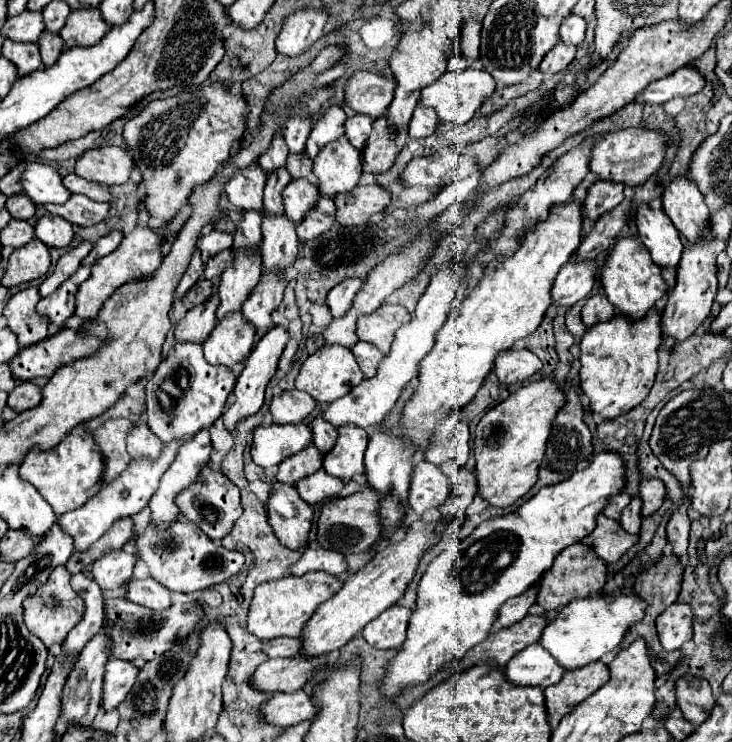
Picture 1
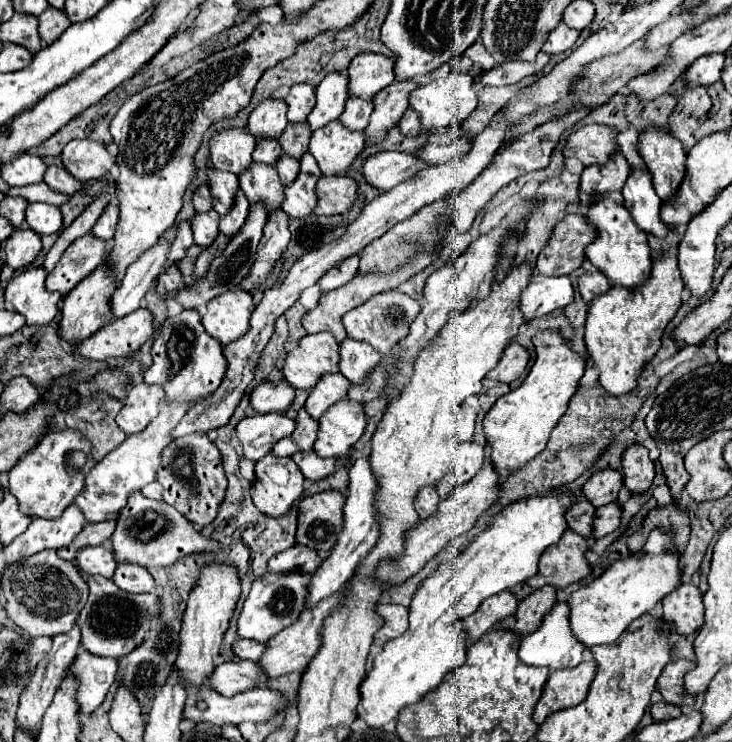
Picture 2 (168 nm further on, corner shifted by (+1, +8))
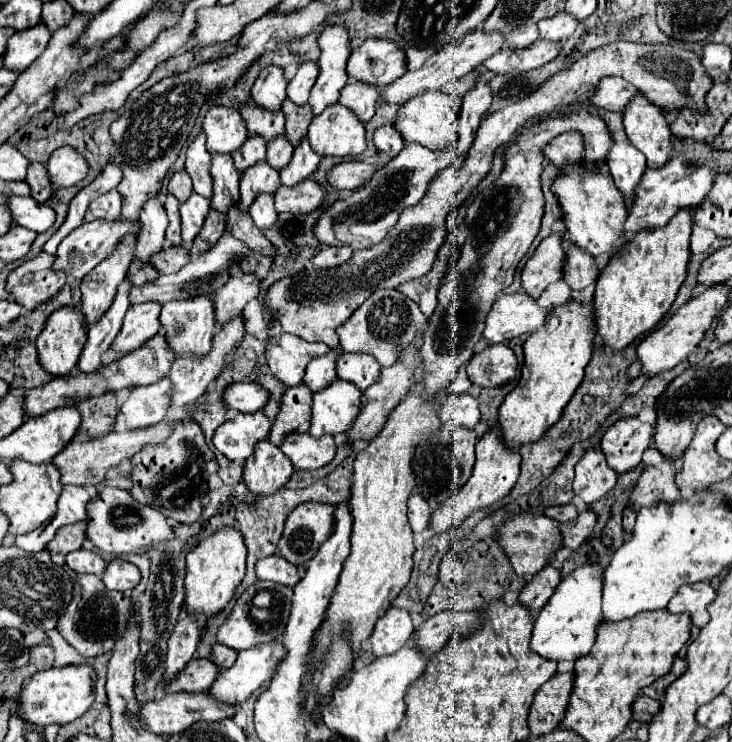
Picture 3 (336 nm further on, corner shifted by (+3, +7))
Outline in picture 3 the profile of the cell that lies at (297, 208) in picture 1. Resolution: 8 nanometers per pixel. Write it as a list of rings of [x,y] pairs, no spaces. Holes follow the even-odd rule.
[[[285,135],[267,145],[267,161],[275,171],[281,171],[291,161],[291,157],[293,157],[293,147],[285,139]]]

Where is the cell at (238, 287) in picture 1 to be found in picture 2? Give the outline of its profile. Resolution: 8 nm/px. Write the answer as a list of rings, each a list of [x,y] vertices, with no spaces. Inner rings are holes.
[[[239,188],[239,196],[235,196],[235,208],[231,208],[231,212],[221,216],[221,224],[219,230],[227,236],[233,236],[235,232],[239,232],[239,228],[243,226],[245,218],[249,214],[249,204],[247,204],[247,196],[243,196],[243,190]]]

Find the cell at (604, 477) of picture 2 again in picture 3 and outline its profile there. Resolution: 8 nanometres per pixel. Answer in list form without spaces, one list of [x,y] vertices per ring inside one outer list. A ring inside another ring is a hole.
[[[587,451],[575,467],[573,491],[587,505],[593,505],[607,495],[617,483],[617,473],[607,465],[601,451]]]

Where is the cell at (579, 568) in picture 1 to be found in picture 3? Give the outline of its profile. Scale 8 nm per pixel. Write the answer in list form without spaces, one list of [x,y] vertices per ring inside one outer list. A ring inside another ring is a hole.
[[[521,515],[499,527],[501,547],[507,553],[519,577],[533,577],[551,563],[551,555],[563,547],[563,533],[559,523],[545,515]]]

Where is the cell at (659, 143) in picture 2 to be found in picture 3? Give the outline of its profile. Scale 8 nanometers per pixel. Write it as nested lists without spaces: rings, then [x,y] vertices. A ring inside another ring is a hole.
[[[637,95],[625,109],[625,133],[635,149],[647,157],[649,169],[661,169],[673,157],[673,133],[663,111]]]

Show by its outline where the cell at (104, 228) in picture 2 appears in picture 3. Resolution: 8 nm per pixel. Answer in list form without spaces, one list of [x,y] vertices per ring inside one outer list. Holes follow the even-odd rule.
[[[111,189],[109,193],[105,195],[99,195],[87,209],[87,215],[85,215],[85,221],[97,221],[97,219],[103,219],[103,221],[117,221],[121,215],[121,195]]]

